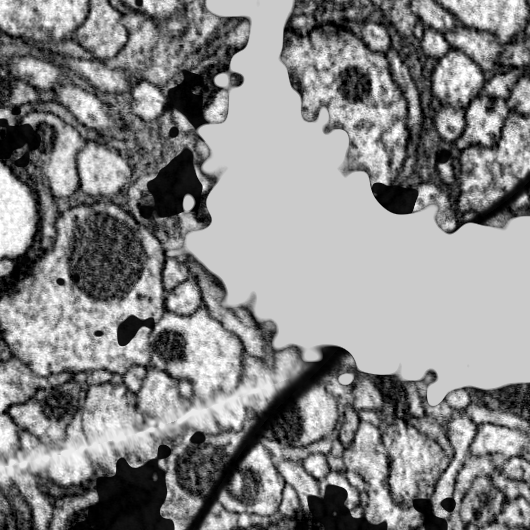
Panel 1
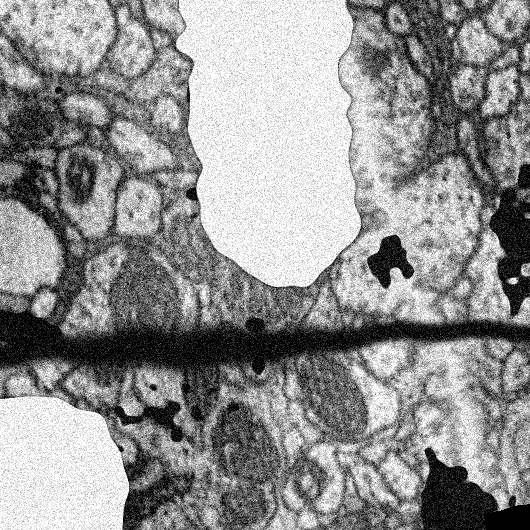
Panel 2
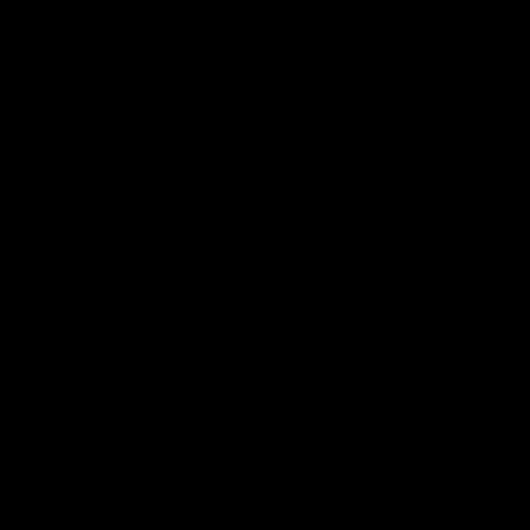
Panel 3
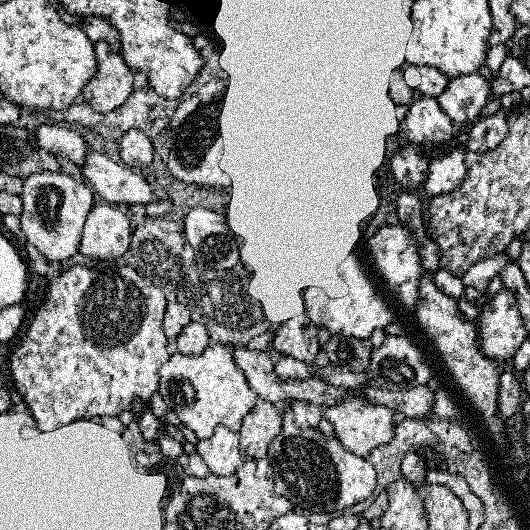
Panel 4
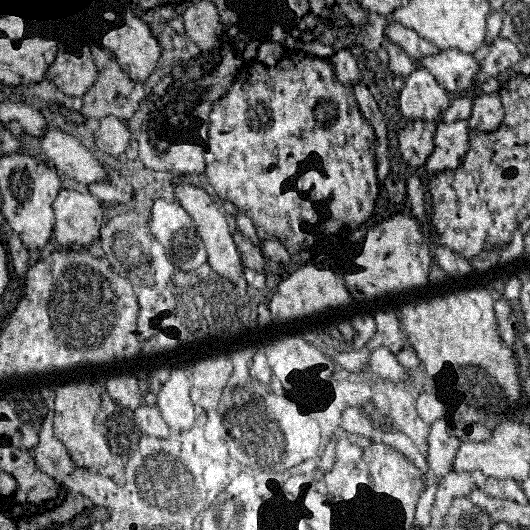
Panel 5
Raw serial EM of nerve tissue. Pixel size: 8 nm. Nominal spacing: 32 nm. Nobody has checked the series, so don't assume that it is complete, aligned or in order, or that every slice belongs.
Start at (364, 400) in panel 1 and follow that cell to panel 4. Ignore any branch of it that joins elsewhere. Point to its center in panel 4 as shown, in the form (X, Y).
(413, 466)

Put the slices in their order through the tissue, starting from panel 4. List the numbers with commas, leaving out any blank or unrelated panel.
4, 2, 5, 1

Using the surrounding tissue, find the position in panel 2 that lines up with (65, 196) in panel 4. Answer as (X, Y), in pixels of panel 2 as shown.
(98, 170)

